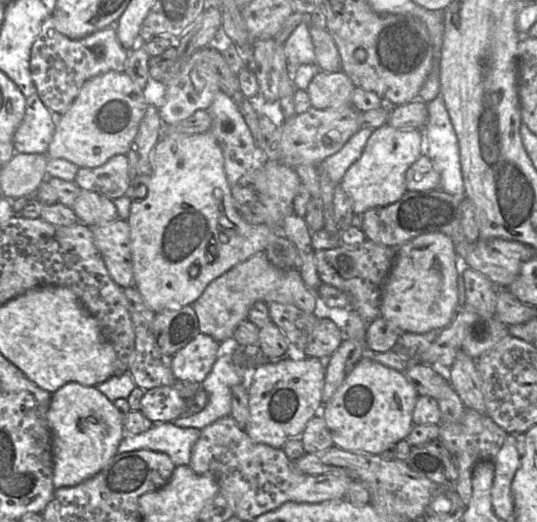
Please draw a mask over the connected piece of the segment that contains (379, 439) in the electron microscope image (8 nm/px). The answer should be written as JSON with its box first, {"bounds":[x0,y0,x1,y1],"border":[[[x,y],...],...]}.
{"bounds":[322,356,419,455],"border":[[[363,356],[331,399],[323,405],[322,417],[337,447],[379,455],[405,440],[413,426],[413,410],[419,394],[405,373]]]}

